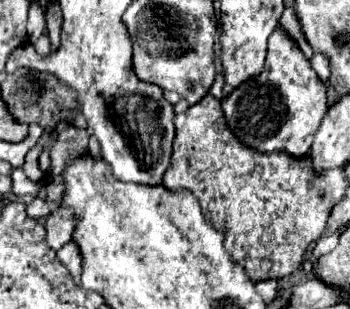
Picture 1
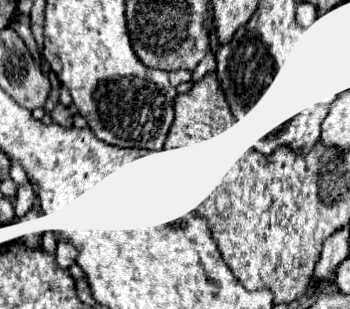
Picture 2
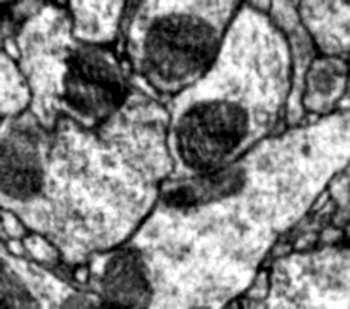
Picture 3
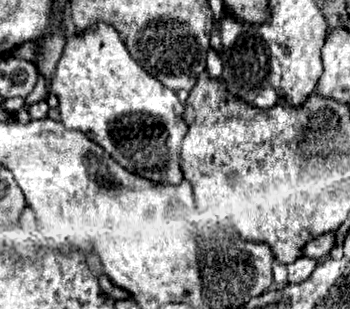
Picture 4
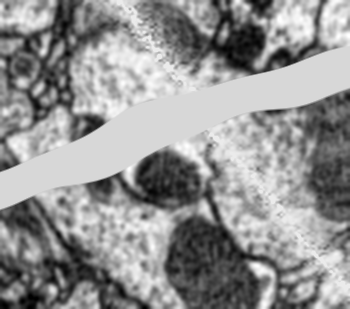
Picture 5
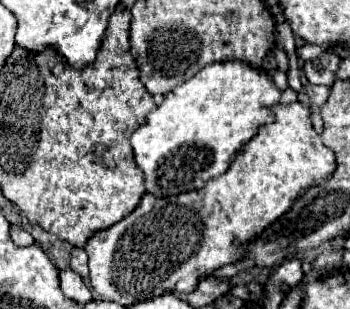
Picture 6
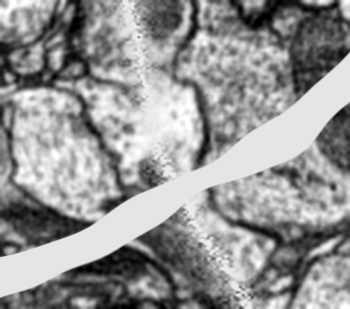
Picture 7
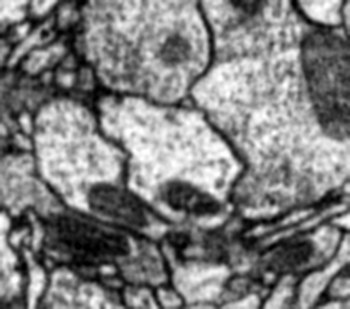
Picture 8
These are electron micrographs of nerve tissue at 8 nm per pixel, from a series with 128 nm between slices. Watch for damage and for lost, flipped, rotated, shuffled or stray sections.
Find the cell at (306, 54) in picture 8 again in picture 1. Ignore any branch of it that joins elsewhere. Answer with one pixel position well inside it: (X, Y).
(270, 206)

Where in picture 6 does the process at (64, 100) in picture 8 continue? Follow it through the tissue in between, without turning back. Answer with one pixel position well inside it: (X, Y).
(163, 245)

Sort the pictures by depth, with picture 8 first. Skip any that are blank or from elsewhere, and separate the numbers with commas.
8, 7, 6, 5, 4, 3, 2, 1

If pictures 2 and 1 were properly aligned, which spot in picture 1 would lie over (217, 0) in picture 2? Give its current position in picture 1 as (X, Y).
(233, 26)

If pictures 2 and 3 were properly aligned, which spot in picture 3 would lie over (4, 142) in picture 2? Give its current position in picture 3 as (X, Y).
(346, 150)

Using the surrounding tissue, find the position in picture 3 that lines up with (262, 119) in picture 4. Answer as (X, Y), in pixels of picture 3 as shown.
(82, 117)

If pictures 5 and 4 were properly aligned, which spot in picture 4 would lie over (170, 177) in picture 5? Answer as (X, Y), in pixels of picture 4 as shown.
(151, 154)

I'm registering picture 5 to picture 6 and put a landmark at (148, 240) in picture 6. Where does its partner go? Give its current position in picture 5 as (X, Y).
(205, 263)

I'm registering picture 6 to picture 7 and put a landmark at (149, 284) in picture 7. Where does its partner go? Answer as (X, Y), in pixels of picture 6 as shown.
(226, 269)

